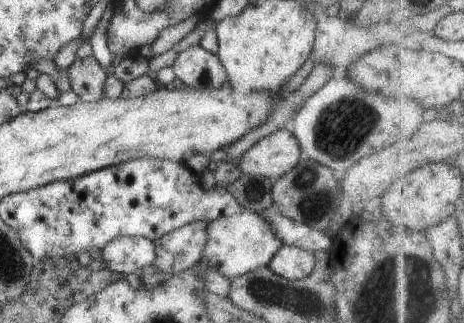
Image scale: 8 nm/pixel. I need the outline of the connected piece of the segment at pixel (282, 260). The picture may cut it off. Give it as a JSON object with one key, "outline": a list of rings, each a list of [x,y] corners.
{"outline":[[[284,244],[267,266],[280,277],[301,280],[313,272],[314,254],[308,250]]]}

